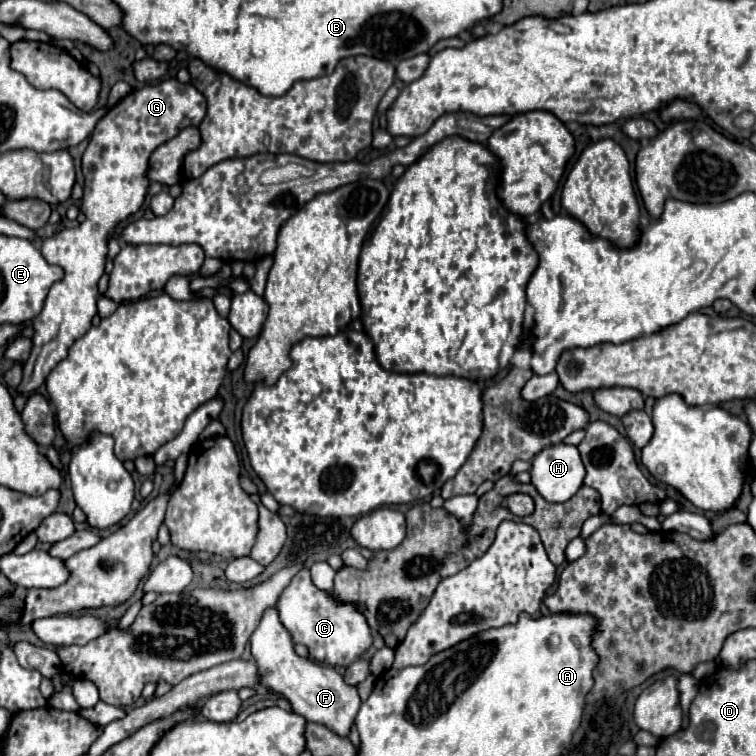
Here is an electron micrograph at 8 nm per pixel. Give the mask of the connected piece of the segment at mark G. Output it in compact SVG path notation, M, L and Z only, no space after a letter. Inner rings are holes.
M170 78L170 80L158 82L158 84L148 84L140 90L132 90L96 124L96 128L90 136L88 148L82 154L82 172L84 172L84 180L86 180L84 198L82 198L82 214L86 216L86 220L78 228L66 228L66 230L58 232L56 236L44 240L40 246L44 258L50 264L58 264L64 268L64 278L60 282L52 284L42 312L32 320L32 326L34 326L32 352L24 364L24 380L18 386L20 394L30 394L30 392L38 390L40 384L46 380L48 372L68 356L68 350L74 344L74 340L82 338L88 332L88 328L92 326L92 318L98 312L98 308L96 308L98 280L102 278L106 260L108 260L108 240L110 240L114 228L128 216L136 214L144 204L146 192L150 186L148 160L150 160L152 152L166 140L174 138L182 128L198 126L202 122L202 116L206 116L206 98L202 96L202 92L198 92L192 84L182 84L176 78Z

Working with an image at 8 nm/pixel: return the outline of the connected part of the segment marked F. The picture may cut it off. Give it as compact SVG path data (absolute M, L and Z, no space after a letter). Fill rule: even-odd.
M274 608L264 612L262 622L258 624L258 628L250 638L250 646L252 646L252 656L260 670L262 684L266 688L280 692L292 704L294 712L298 712L308 722L324 724L336 734L348 736L348 730L360 708L360 698L356 688L348 686L342 674L338 674L334 668L318 664L310 658L300 658L294 652L294 642L288 630L278 620L278 612Z

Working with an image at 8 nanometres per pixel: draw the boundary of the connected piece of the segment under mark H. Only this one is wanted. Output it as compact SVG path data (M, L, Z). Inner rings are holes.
M558 444L532 460L532 484L548 502L566 502L582 488L586 468L576 446Z

